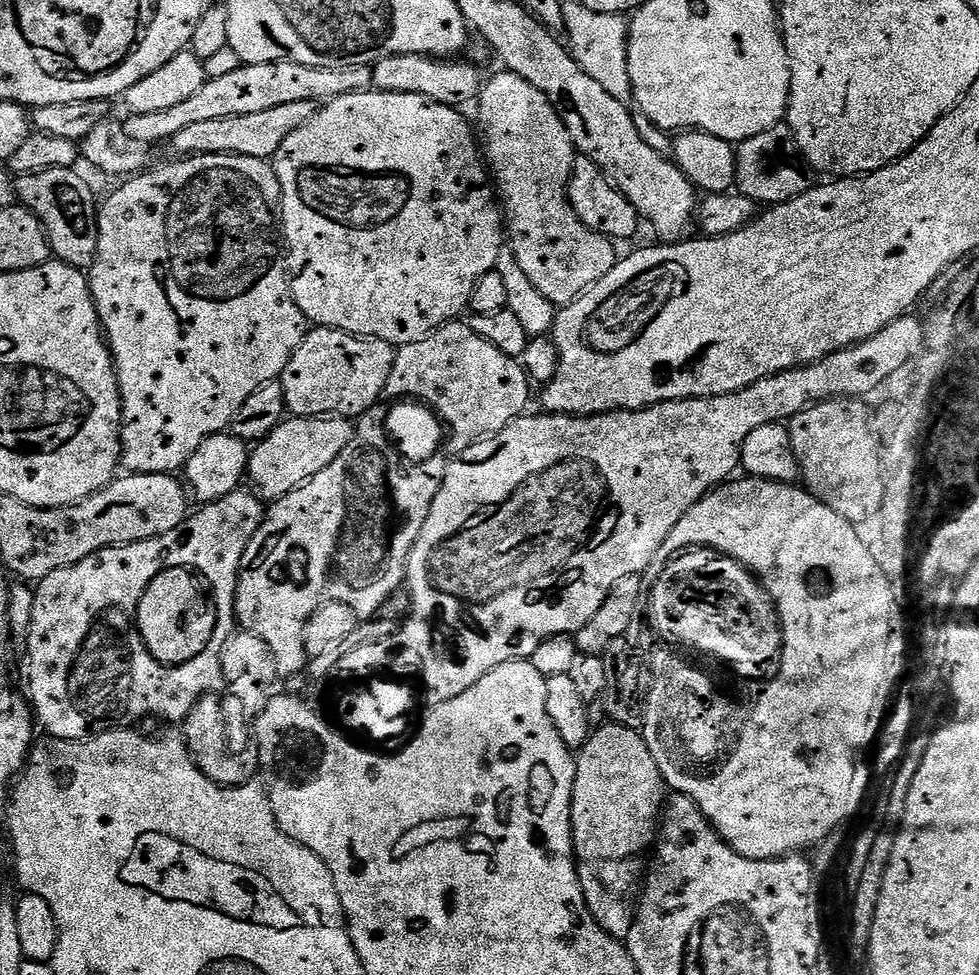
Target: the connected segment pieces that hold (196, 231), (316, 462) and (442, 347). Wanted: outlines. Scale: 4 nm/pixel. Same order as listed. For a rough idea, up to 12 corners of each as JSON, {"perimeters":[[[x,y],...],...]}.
{"perimeters":[[[269,161],[103,197],[120,454],[179,473],[310,322]],[[292,416],[251,449],[247,479],[280,500],[352,440],[346,416]],[[449,322],[397,351],[384,396],[415,398],[449,453],[525,415],[530,377]]]}

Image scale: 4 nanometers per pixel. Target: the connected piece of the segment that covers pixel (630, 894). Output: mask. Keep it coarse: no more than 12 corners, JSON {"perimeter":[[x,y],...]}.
{"perimeter":[[637,729],[576,756],[572,851],[590,914],[636,921],[666,799]]}

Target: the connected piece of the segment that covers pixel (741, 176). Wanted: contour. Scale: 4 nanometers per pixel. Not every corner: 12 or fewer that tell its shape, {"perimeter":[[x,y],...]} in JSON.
{"perimeter":[[787,122],[735,145],[735,191],[762,206],[814,186]]}

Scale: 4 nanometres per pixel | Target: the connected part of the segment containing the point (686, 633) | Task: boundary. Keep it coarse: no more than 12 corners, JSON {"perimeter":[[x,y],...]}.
{"perimeter":[[665,564],[658,631],[750,680],[775,677],[780,613],[743,564]]}

